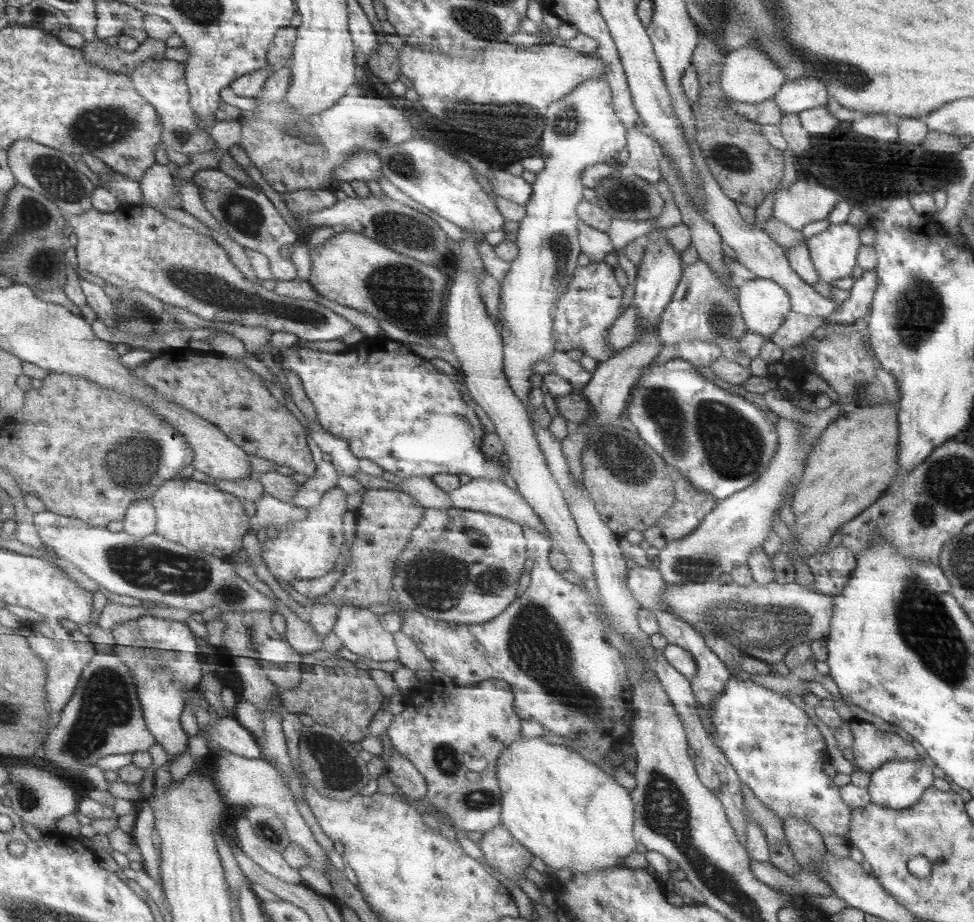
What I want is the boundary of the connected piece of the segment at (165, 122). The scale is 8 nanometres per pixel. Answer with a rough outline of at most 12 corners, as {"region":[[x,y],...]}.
{"region":[[143,61],[129,75],[157,110],[164,147],[217,150],[191,107],[186,63]]}

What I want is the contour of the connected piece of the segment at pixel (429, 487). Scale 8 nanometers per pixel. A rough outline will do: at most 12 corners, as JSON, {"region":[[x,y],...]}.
{"region":[[434,478],[396,479],[397,491],[427,509],[454,508]]}

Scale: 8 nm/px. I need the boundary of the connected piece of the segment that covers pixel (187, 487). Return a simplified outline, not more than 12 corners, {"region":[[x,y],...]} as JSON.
{"region":[[177,477],[151,502],[156,533],[221,558],[251,518],[213,483]]}

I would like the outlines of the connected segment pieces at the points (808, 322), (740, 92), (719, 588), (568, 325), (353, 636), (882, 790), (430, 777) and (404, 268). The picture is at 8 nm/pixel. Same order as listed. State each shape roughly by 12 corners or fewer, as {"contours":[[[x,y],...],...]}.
{"contours":[[[790,310],[770,341],[795,348],[824,327],[823,316]],[[758,47],[725,54],[719,84],[731,102],[775,96],[783,72]],[[769,582],[666,584],[664,602],[768,665],[825,639],[832,598]],[[603,262],[579,266],[557,300],[557,351],[609,360],[623,290]],[[343,606],[333,631],[379,663],[399,658],[393,632],[369,607]],[[891,760],[870,772],[871,802],[913,806],[933,784],[922,760]],[[499,678],[411,694],[393,748],[463,831],[503,822],[499,768],[522,738]],[[365,234],[312,248],[321,296],[409,333],[444,331],[436,265]]]}

